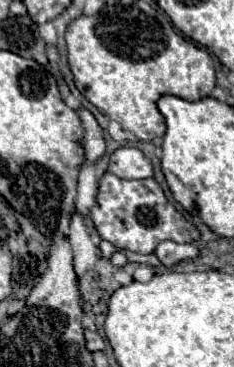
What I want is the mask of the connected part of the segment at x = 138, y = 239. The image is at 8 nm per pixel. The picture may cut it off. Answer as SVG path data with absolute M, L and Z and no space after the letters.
M107 172L99 184L97 202L91 210L91 220L103 240L111 244L137 252L137 254L155 254L155 248L163 240L173 242L195 242L199 240L199 230L189 224L181 212L165 198L161 186L153 180L123 180Z

